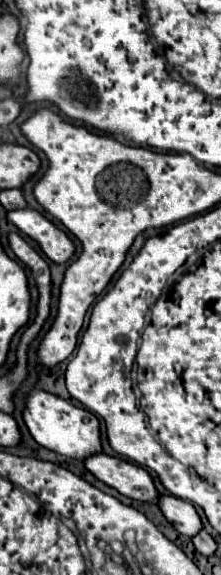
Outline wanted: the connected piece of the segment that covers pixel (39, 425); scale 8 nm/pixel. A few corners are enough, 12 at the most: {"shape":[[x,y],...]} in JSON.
{"shape":[[45,390],[23,420],[45,448],[83,460],[101,452],[99,420]]}

